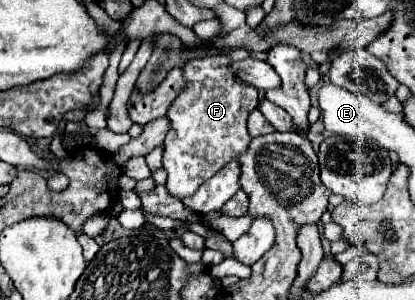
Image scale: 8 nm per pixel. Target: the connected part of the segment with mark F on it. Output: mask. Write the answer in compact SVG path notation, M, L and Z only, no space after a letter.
M212 55L204 59L196 59L184 65L184 91L180 91L180 97L170 105L166 111L166 117L170 121L170 131L164 139L164 169L168 173L168 191L178 197L190 197L196 193L196 189L210 179L214 173L218 173L228 161L232 161L236 155L244 153L248 149L248 143L252 137L248 135L246 121L252 109L258 107L258 91L246 83L240 83L240 79L232 73L232 59L226 55Z

